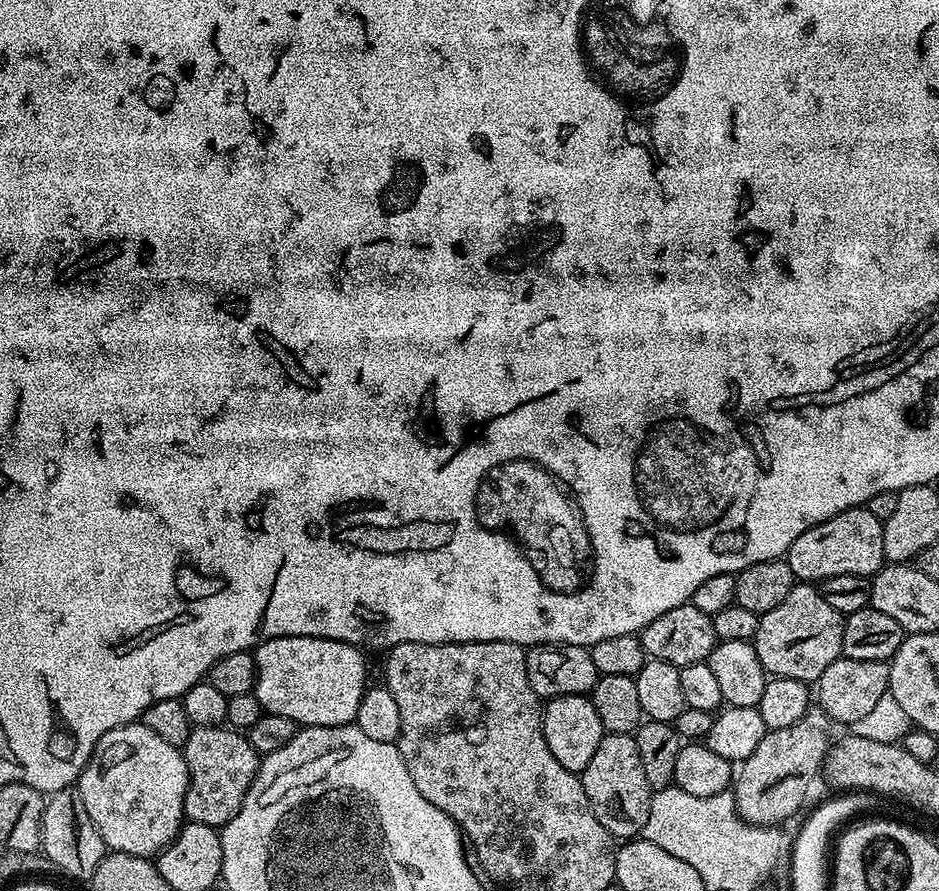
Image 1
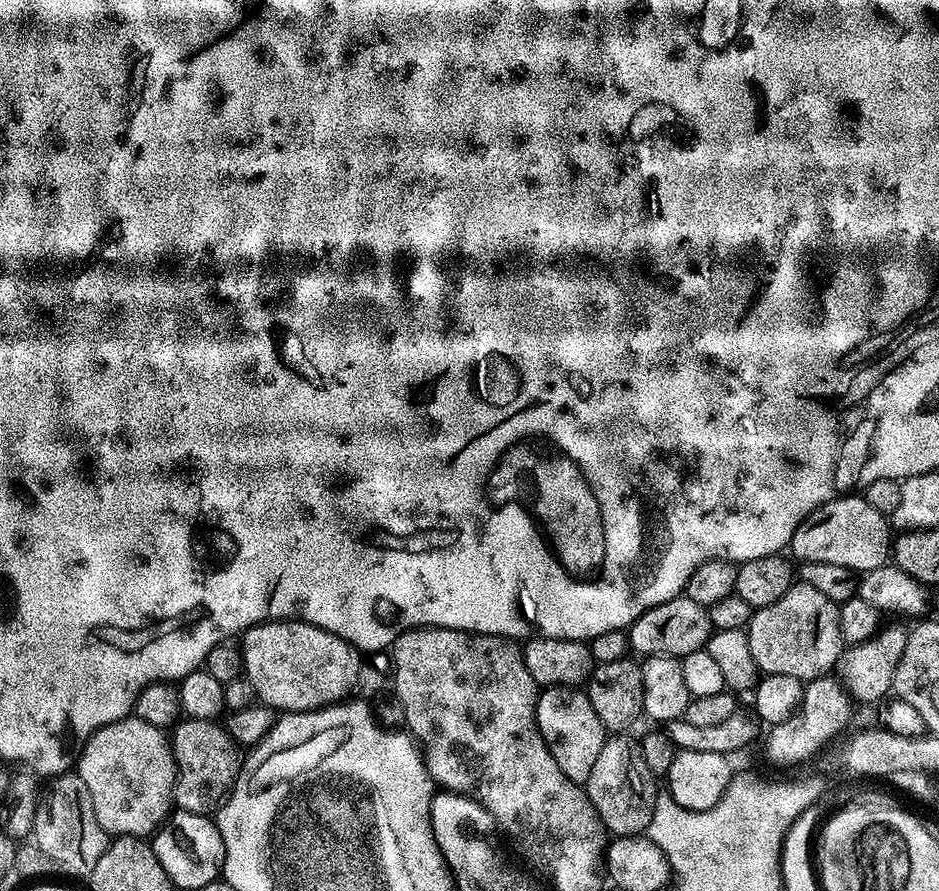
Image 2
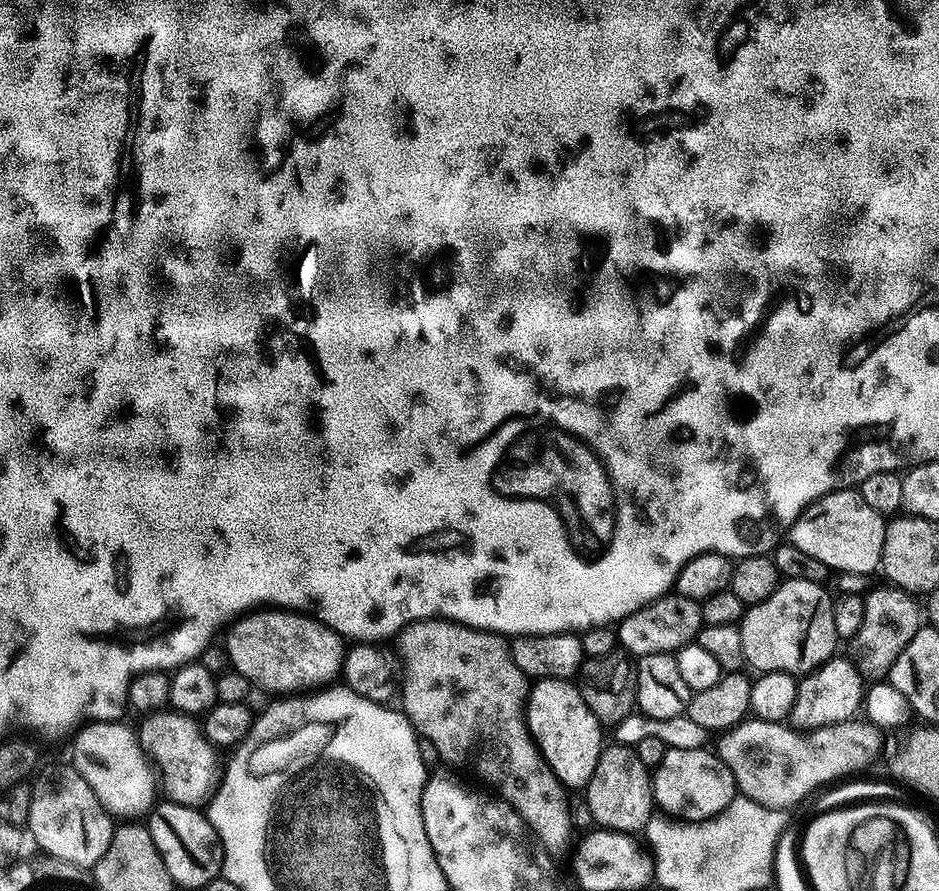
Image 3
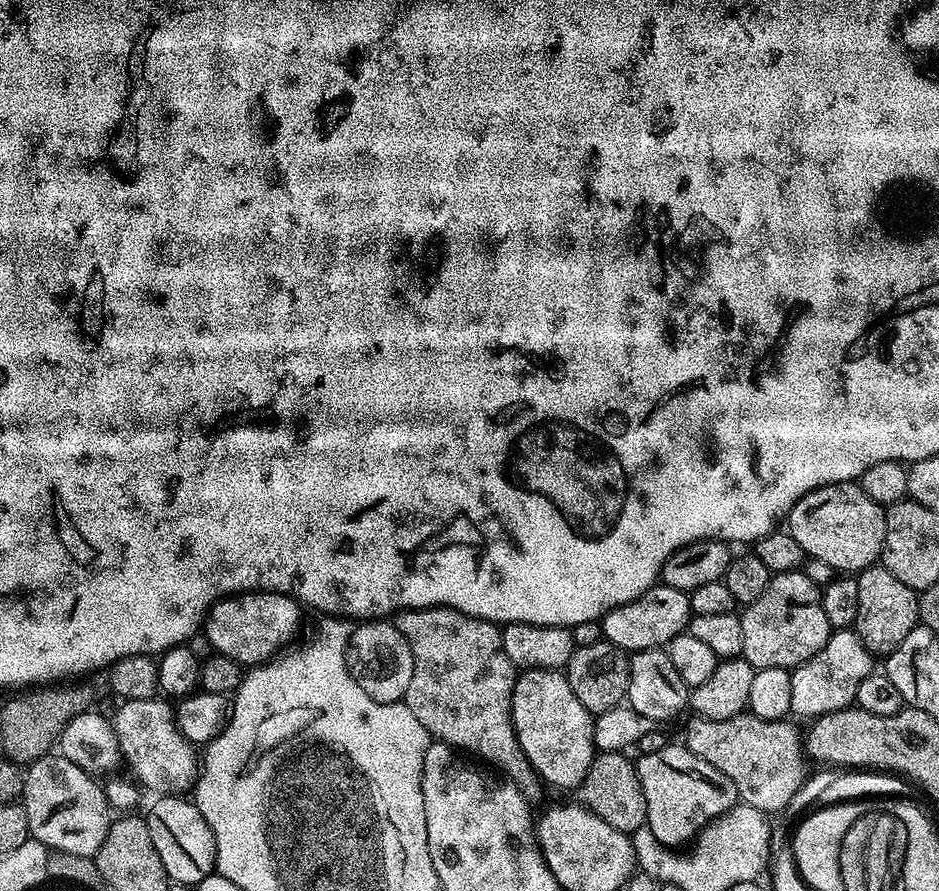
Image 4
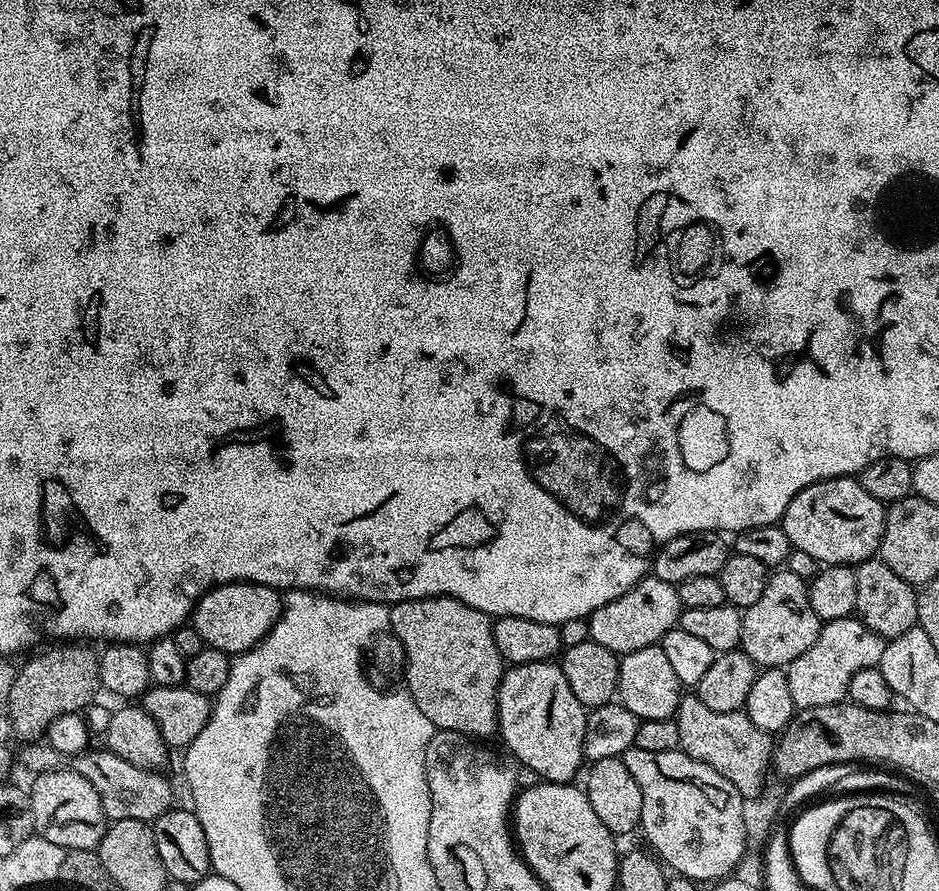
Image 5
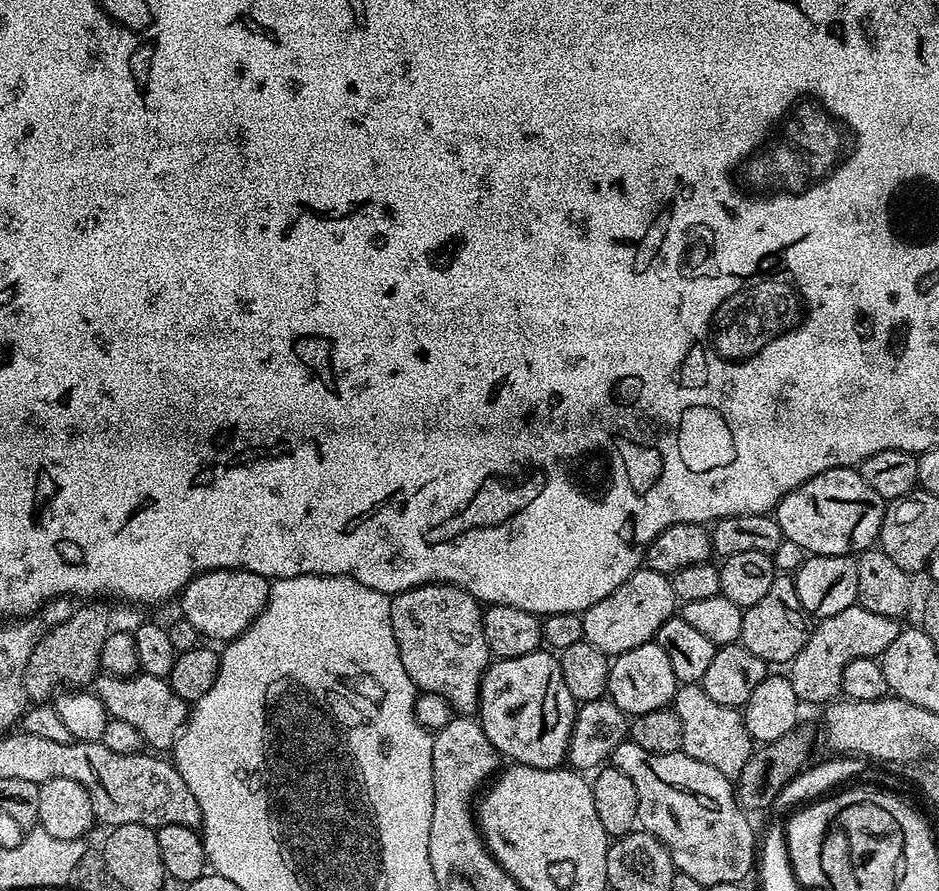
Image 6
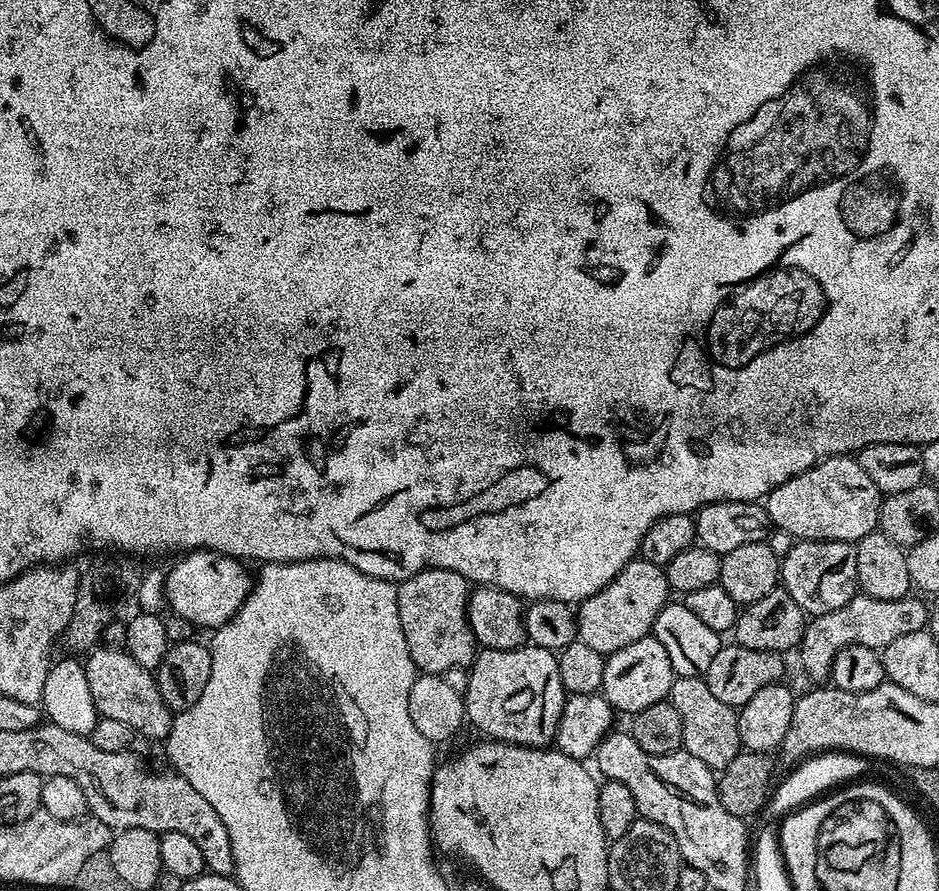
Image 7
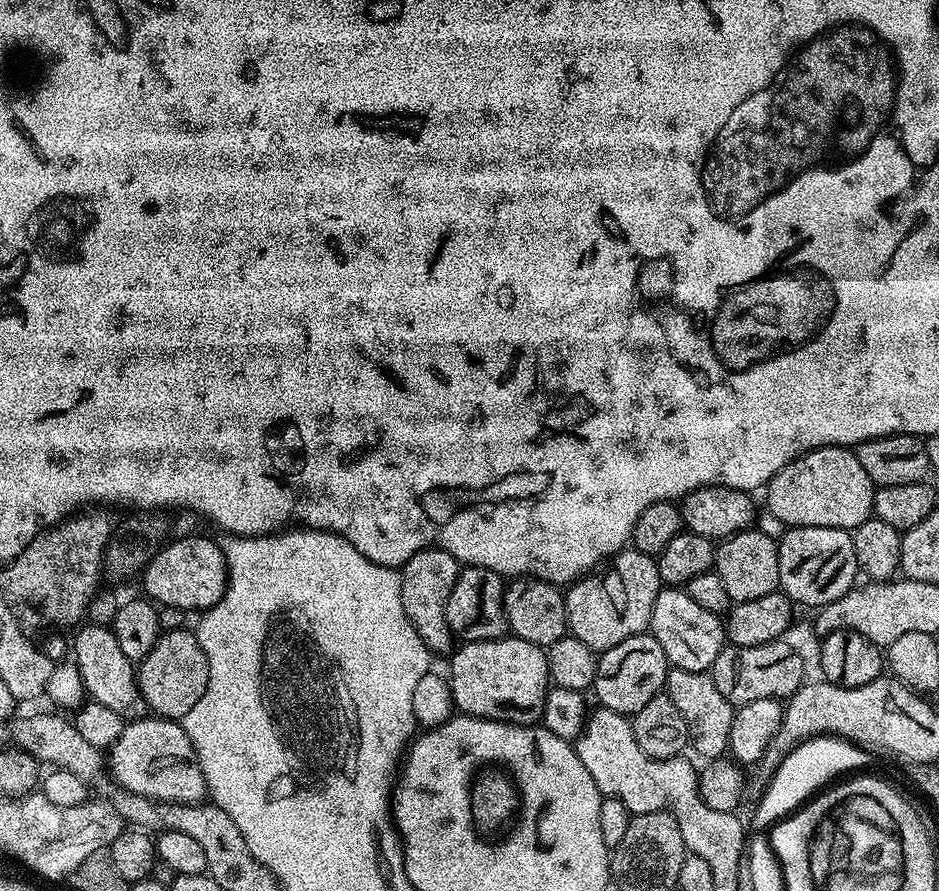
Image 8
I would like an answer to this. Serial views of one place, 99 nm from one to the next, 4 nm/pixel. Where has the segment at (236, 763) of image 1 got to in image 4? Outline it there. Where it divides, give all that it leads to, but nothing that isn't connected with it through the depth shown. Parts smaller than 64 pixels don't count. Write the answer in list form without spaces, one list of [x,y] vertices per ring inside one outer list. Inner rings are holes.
[[[153,698],[151,700],[126,700],[119,706],[121,708],[117,710],[116,716],[114,715],[116,741],[120,743],[121,757],[126,761],[126,764],[128,760],[133,774],[137,776],[135,779],[145,789],[148,787],[152,794],[164,794],[167,792],[172,794],[187,793],[187,788],[189,791],[198,779],[198,752],[194,745],[180,732],[180,727],[174,719],[173,705],[167,699]]]

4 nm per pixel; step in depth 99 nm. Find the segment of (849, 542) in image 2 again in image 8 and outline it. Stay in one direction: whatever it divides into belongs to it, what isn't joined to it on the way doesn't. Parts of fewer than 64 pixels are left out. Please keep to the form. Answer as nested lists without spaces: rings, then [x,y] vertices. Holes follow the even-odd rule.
[[[851,447],[813,448],[774,474],[774,478],[766,485],[766,508],[788,528],[830,526],[851,530],[873,519],[876,490],[870,474],[862,470],[862,462],[858,462]]]

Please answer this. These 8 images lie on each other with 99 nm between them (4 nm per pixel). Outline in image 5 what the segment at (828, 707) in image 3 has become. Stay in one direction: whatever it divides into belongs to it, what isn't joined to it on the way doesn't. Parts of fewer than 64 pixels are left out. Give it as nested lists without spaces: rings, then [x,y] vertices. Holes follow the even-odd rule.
[[[855,615],[827,621],[821,627],[814,646],[787,665],[790,698],[794,698],[797,709],[841,703],[848,695],[850,678],[854,678],[858,670],[879,665],[885,643],[884,637],[866,627]]]

